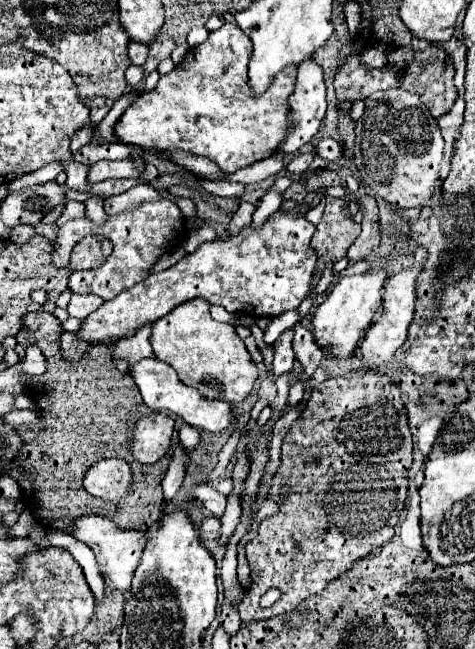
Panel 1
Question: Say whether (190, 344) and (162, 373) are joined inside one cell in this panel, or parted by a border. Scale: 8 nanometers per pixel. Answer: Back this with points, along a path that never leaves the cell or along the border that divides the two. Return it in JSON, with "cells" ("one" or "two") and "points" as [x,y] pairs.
{"cells":"two","points":[[154,357],[172,366],[175,372],[177,372],[179,380],[183,381],[183,384],[199,389],[199,392],[207,398],[221,399],[233,405]]}

